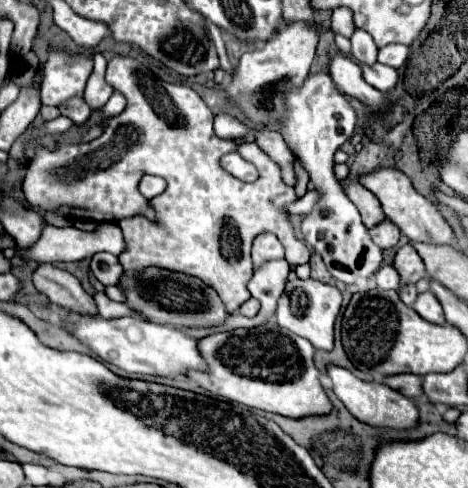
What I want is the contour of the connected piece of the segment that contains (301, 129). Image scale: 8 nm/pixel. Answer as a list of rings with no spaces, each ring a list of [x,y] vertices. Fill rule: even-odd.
[[[309,74],[301,88],[293,88],[287,94],[287,116],[283,116],[281,134],[291,152],[309,172],[315,190],[321,192],[313,212],[309,212],[301,224],[303,240],[323,256],[331,276],[345,284],[367,280],[375,270],[379,270],[383,260],[381,248],[373,244],[369,230],[361,222],[359,210],[347,198],[339,180],[333,176],[333,154],[345,140],[351,138],[355,122],[355,110],[335,88],[331,76],[327,74]]]

